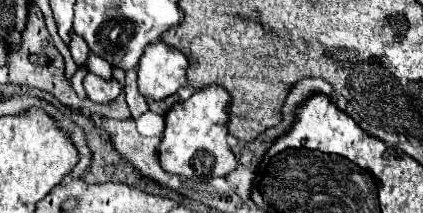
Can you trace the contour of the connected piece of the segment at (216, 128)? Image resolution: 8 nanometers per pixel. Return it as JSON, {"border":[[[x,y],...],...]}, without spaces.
{"border":[[[208,86],[194,92],[186,102],[174,104],[166,114],[166,130],[158,146],[158,162],[168,174],[182,178],[210,180],[214,176],[228,176],[236,168],[236,158],[226,142],[226,106],[230,96],[220,86]]]}

